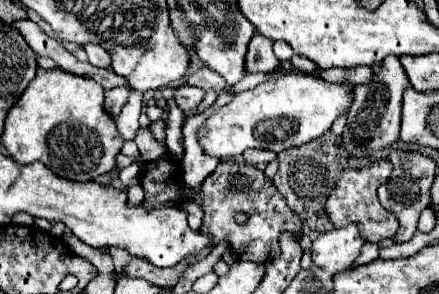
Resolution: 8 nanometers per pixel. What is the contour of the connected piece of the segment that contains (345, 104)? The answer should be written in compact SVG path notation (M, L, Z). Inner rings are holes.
M273 71L271 77L273 77L271 81L265 81L261 85L257 85L255 89L235 93L235 97L229 105L219 109L205 121L205 125L199 129L199 143L203 145L207 155L225 161L225 159L243 155L251 147L271 149L275 153L291 149L291 147L299 147L303 143L309 143L309 141L321 137L323 133L327 133L331 129L331 125L341 115L347 115L351 109L351 93L353 93L351 85L329 83L329 81L321 79L317 73L299 73L299 71Z

